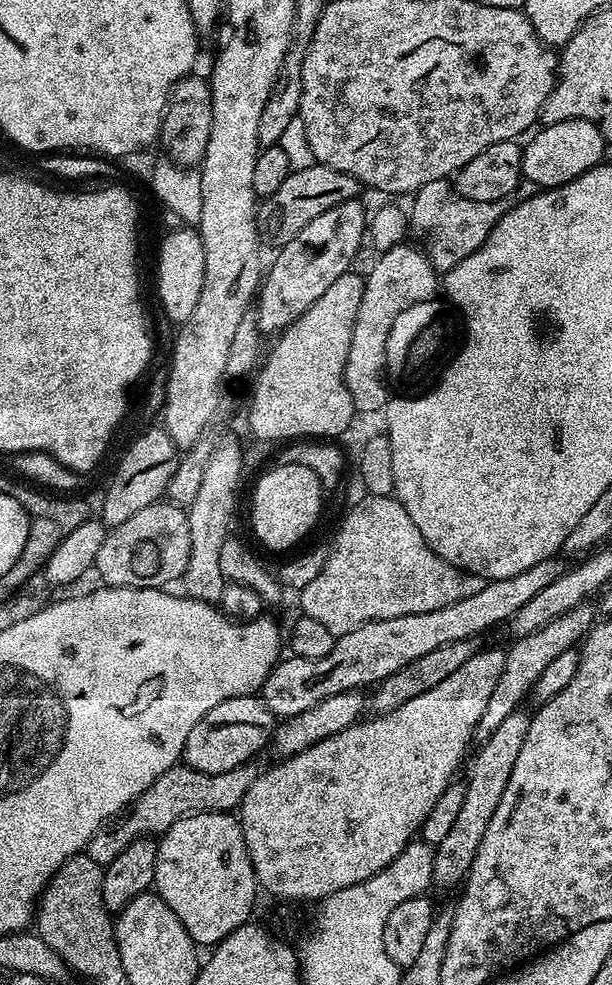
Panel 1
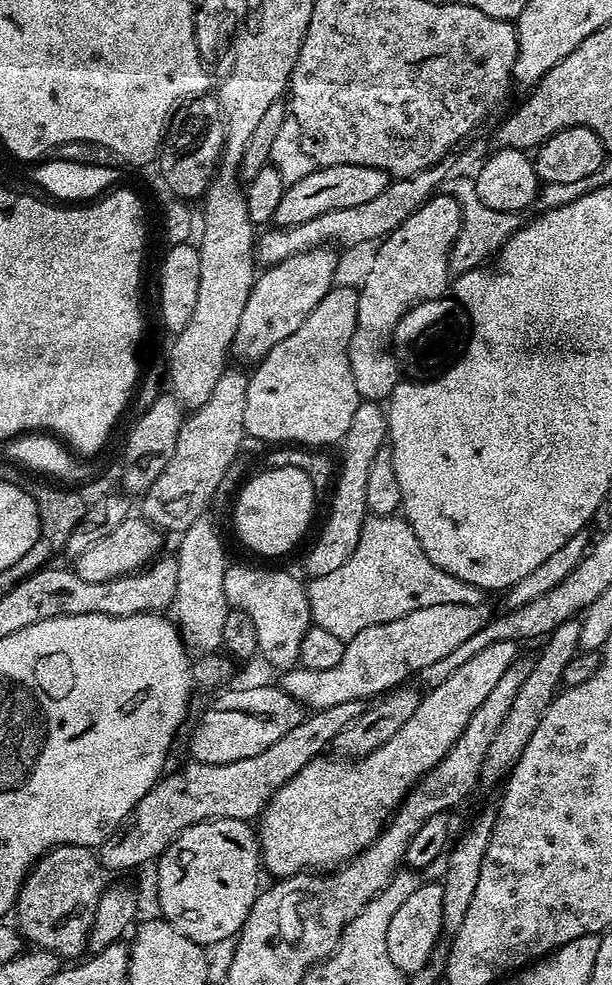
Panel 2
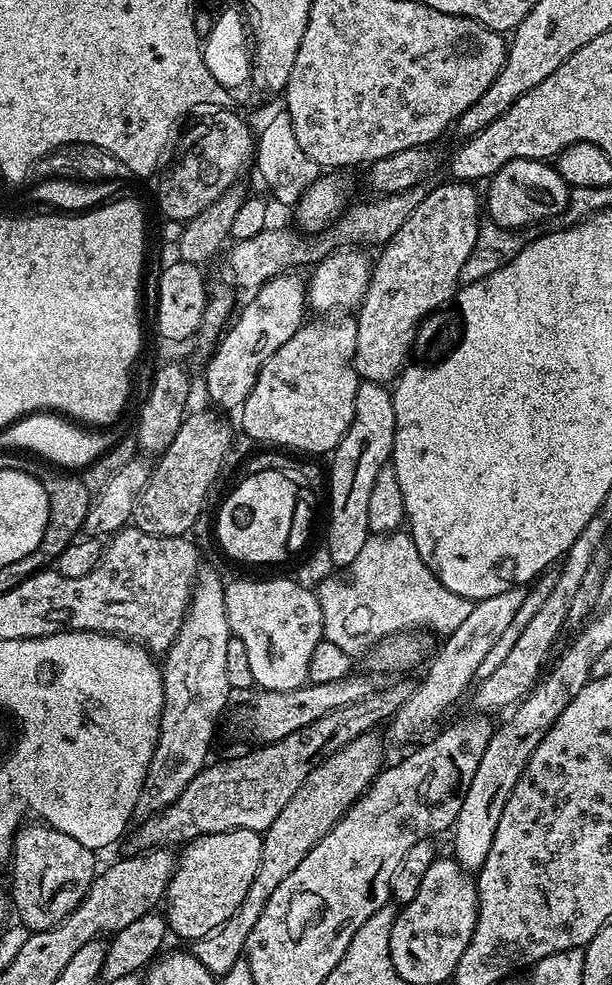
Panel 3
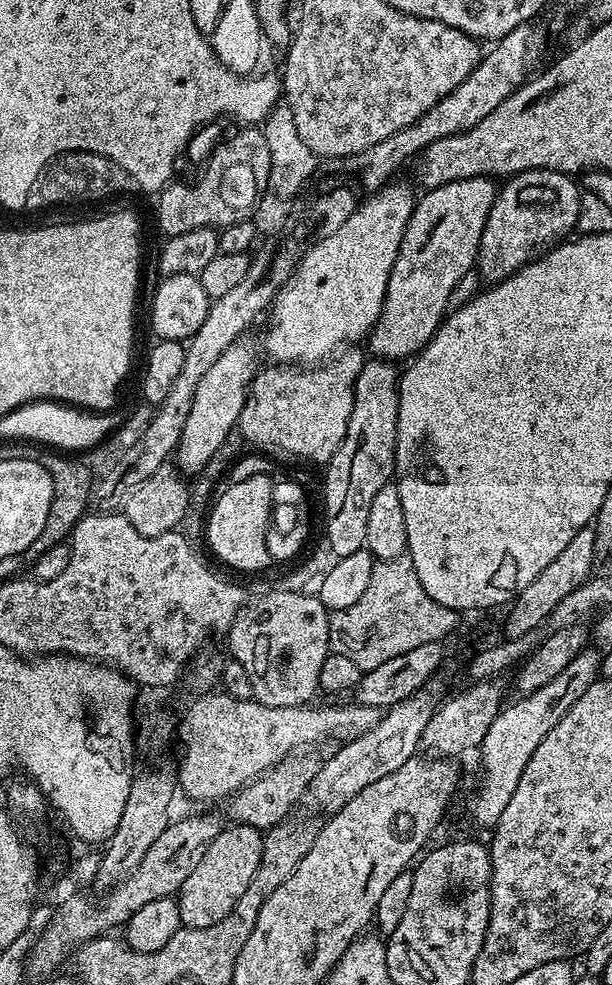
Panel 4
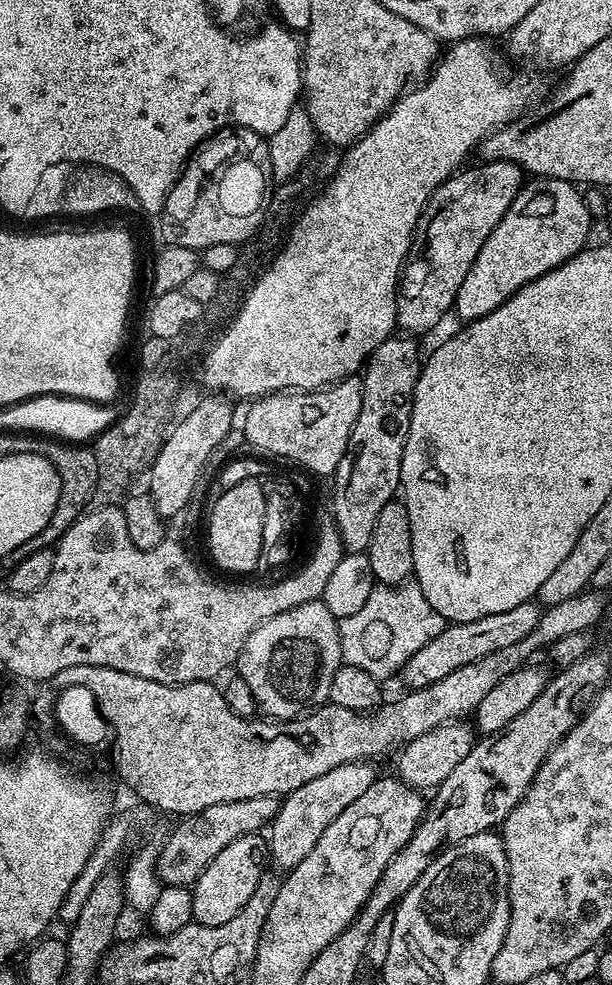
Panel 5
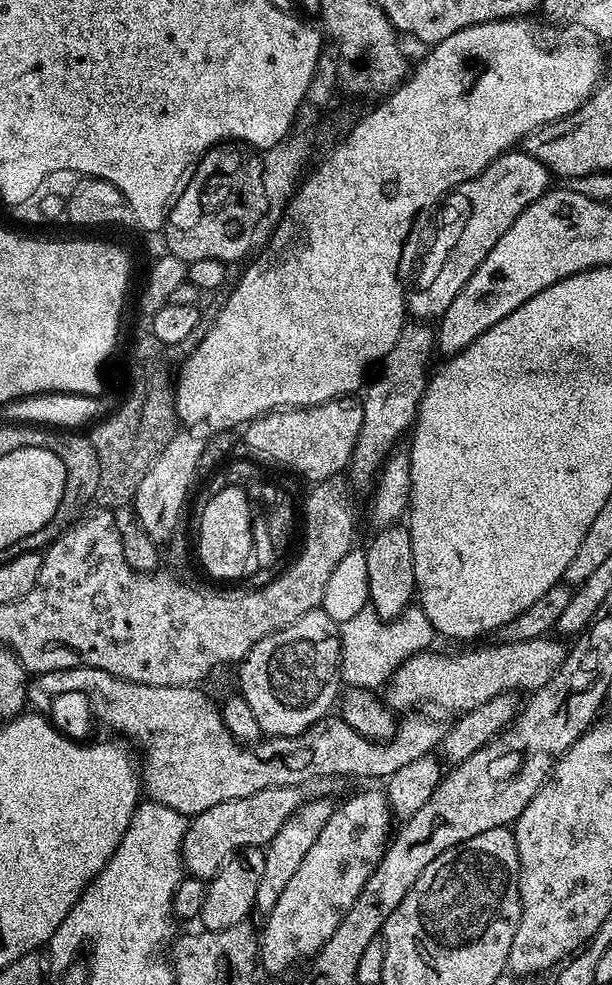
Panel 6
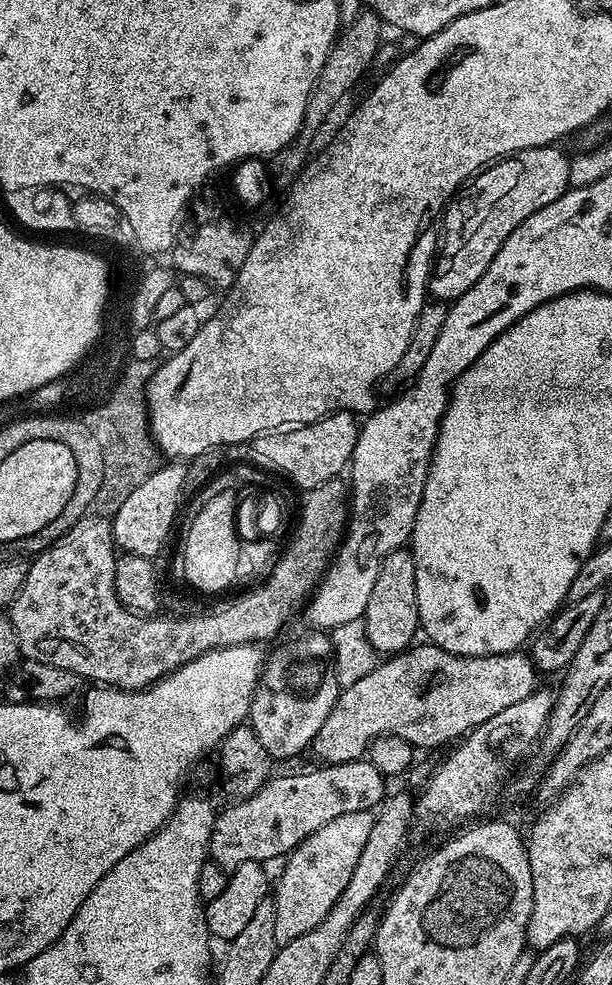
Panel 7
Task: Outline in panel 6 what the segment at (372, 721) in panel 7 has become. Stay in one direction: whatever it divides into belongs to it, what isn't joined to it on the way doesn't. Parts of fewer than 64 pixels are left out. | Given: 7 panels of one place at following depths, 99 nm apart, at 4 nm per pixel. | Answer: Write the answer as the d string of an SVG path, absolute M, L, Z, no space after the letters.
M539 636L526 642L513 640L495 643L490 648L476 648L473 652L460 652L457 656L447 656L444 652L436 652L437 650L417 652L402 662L402 666L398 666L388 681L388 708L412 710L423 705L420 704L423 700L429 700L440 708L449 708L452 714L469 712L503 692L536 692L546 686L546 682L550 682L558 670L562 670L562 662L566 662L568 657L568 648L560 638Z

